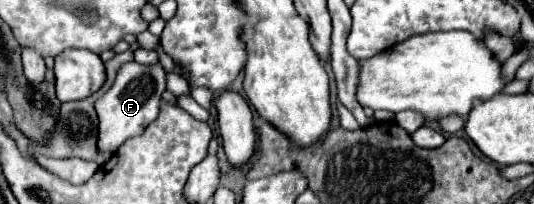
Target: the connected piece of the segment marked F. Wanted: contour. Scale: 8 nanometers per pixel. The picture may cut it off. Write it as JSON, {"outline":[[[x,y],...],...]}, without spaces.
{"outline":[[[128,62],[120,68],[114,86],[96,102],[98,112],[98,148],[100,152],[116,152],[128,138],[140,136],[144,128],[156,120],[162,92],[166,90],[166,72],[160,64],[142,66]]]}

